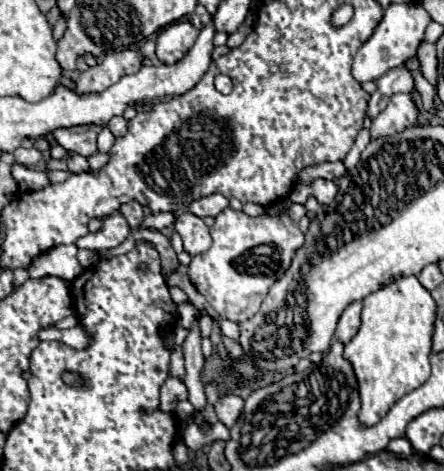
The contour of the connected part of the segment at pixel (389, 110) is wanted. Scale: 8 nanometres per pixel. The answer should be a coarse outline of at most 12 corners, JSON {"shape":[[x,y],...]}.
{"shape":[[394,94],[372,122],[370,136],[416,124],[414,94]]}

